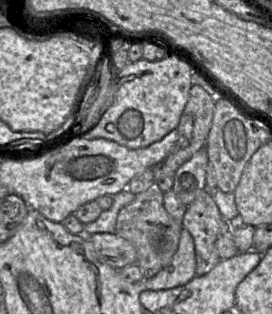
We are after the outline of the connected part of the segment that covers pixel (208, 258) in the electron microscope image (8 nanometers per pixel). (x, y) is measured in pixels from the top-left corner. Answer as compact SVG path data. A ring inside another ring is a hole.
M204 191L187 206L182 228L192 235L196 255L196 276L210 272L219 262L216 240L222 224L222 216L210 194Z

